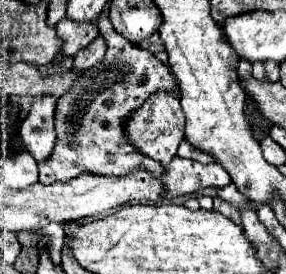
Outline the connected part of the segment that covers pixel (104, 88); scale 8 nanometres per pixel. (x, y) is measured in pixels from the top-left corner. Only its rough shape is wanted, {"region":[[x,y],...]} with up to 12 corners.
{"region":[[97,26],[107,52],[57,102],[39,182],[165,174],[125,140],[153,94],[181,96],[169,68]]}

